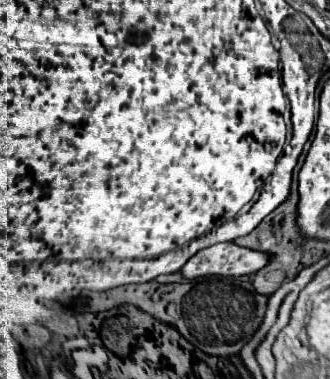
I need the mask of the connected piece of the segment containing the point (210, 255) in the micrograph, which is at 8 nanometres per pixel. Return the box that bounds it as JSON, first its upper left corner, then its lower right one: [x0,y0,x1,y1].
[181,242,269,280]

